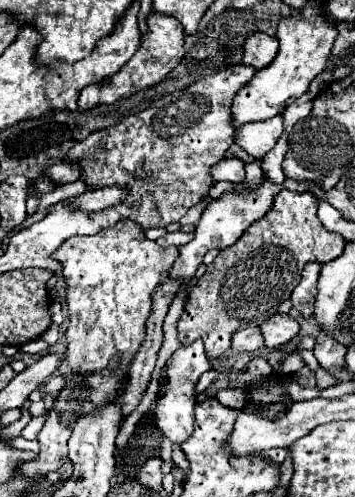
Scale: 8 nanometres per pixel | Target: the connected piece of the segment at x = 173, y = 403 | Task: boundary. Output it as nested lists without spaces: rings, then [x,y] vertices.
[[[195,341],[193,345],[187,345],[187,347],[179,347],[171,361],[169,361],[169,367],[167,367],[167,391],[165,391],[165,397],[159,399],[157,403],[157,427],[163,431],[163,435],[173,443],[173,445],[183,445],[191,433],[193,433],[193,407],[195,407],[195,383],[199,381],[201,373],[205,373],[209,369],[209,359],[205,357],[205,349],[203,349],[203,343],[201,341]]]

